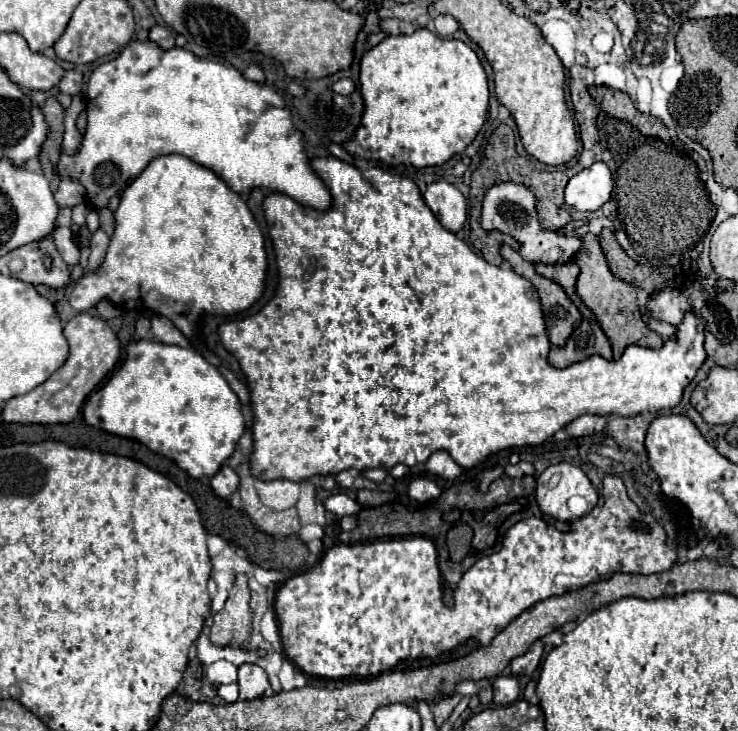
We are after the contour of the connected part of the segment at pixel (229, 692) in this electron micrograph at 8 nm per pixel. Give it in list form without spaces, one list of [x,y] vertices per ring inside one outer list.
[[[238,684],[220,686],[220,688],[218,688],[218,696],[220,696],[224,702],[228,702],[228,704],[236,702],[236,700],[238,700]]]

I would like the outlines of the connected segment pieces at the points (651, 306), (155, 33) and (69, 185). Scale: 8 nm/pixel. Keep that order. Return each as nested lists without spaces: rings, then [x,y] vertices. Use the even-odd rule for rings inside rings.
[[[664,288],[660,292],[652,292],[648,296],[648,302],[642,308],[642,316],[652,316],[654,320],[678,326],[684,318],[684,314],[690,310],[688,298],[680,290]]]
[[[154,26],[150,30],[150,40],[156,42],[162,50],[170,50],[174,46],[174,34],[172,34],[172,30],[168,30],[164,26]]]
[[[62,178],[60,180],[58,192],[56,192],[56,202],[60,208],[64,208],[64,206],[72,208],[84,200],[86,200],[86,190],[78,180],[74,180],[74,178]]]

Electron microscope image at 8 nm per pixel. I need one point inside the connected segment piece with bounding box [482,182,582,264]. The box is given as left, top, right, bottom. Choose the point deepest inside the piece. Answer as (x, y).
(508, 207)

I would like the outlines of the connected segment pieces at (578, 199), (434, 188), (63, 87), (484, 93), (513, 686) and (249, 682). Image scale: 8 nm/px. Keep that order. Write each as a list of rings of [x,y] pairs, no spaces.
[[[594,162],[590,168],[584,168],[570,178],[564,202],[578,212],[594,212],[610,200],[612,188],[614,180],[610,168],[604,162]]]
[[[440,180],[432,182],[424,192],[424,202],[432,214],[450,232],[458,232],[466,220],[466,200],[458,188]]]
[[[68,70],[64,72],[64,78],[60,80],[58,88],[62,94],[68,94],[68,96],[76,96],[82,92],[82,74],[76,72],[76,70]]]
[[[418,28],[414,34],[400,34],[400,36],[388,36],[384,42],[380,42],[378,46],[370,48],[362,60],[360,60],[360,92],[364,98],[364,114],[362,114],[362,126],[356,130],[354,138],[344,144],[344,148],[348,150],[348,154],[352,154],[356,160],[380,160],[392,166],[398,164],[412,164],[416,168],[426,168],[426,166],[438,166],[448,162],[454,154],[460,154],[462,150],[466,150],[466,146],[470,146],[474,142],[474,138],[478,136],[478,132],[482,130],[484,122],[486,122],[486,114],[488,114],[488,98],[490,98],[490,90],[488,90],[488,78],[486,72],[480,64],[480,58],[476,56],[476,52],[464,44],[462,40],[444,40],[438,38],[436,34],[432,34],[426,28]]]
[[[498,676],[494,682],[494,704],[510,706],[520,696],[520,686],[514,676]]]
[[[242,664],[238,668],[238,684],[240,684],[240,700],[254,700],[270,688],[266,672],[256,664]]]

